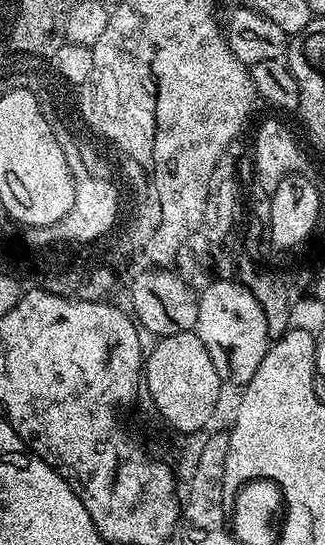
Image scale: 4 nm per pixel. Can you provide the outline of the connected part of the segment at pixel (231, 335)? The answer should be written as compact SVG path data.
M236 280L213 282L203 285L198 294L196 333L204 348L208 348L212 364L216 364L218 377L223 382L245 387L252 376L256 376L256 368L260 368L260 360L264 360L266 355L271 341L268 324L256 296L252 296L248 288L244 288Z

